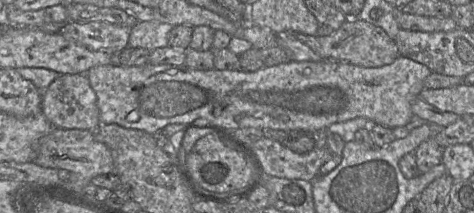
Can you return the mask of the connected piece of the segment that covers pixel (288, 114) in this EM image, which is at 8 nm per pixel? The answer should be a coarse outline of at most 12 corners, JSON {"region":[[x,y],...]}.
{"region":[[111,63],[101,125],[400,132],[427,66]]}

